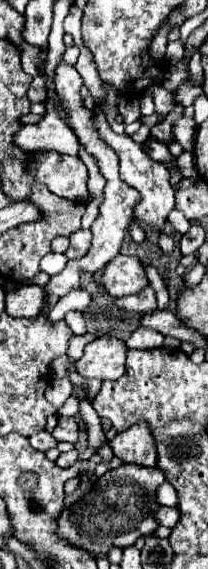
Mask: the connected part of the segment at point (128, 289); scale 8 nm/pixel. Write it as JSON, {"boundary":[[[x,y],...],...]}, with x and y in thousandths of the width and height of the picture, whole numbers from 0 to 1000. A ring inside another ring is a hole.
{"boundary":[[[572,446],[514,464],[495,478],[495,506],[563,524],[668,517],[707,503],[716,503],[707,478],[659,450]]]}

